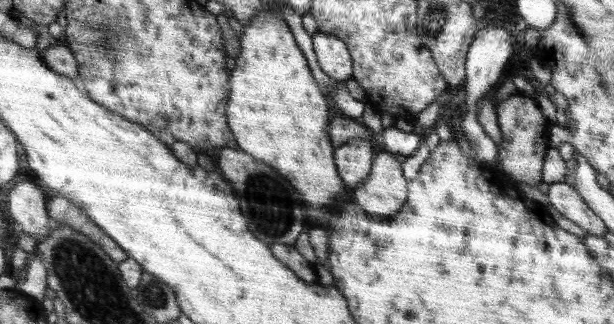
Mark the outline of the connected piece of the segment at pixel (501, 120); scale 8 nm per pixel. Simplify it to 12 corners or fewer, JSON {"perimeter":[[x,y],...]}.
{"perimeter":[[534,98],[496,104],[497,171],[538,187],[550,122]]}

